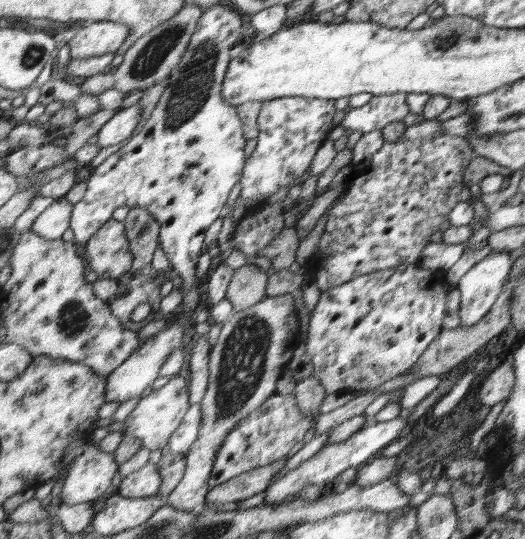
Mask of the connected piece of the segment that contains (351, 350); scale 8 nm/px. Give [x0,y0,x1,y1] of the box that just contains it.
[303,263,448,394]

